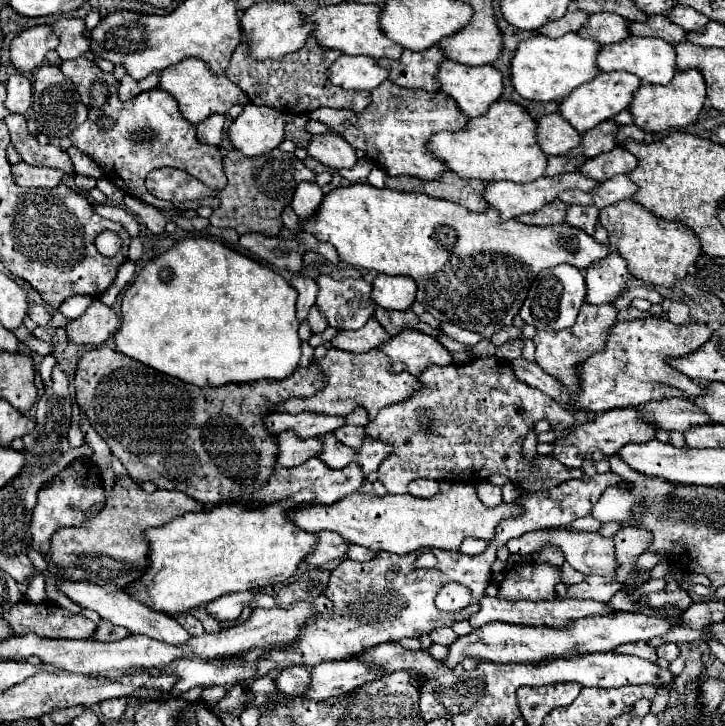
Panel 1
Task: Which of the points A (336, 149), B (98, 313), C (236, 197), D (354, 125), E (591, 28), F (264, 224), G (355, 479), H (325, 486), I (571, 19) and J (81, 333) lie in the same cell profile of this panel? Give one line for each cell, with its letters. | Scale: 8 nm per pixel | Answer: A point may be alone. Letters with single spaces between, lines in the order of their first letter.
A
B J
C F
D
E
G H
I

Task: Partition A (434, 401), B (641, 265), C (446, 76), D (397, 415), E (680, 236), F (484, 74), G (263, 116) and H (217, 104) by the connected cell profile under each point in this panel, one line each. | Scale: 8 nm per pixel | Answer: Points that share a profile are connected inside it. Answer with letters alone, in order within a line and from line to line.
A D
B E
C F
G
H

